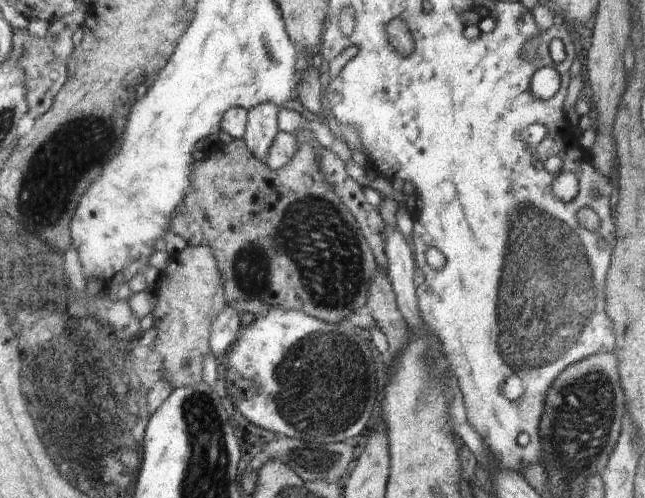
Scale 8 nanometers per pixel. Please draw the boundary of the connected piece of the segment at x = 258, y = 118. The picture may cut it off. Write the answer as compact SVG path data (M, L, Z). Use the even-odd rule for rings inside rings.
M262 103L247 110L247 125L243 139L251 154L257 156L263 164L279 131L279 111L280 109L272 103Z

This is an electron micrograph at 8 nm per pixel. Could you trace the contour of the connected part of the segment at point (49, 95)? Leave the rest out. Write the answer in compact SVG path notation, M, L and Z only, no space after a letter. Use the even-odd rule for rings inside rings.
M29 35L26 49L19 58L25 72L28 112L24 118L26 132L34 126L34 120L50 108L52 100L66 82L66 60L52 54L44 38Z

